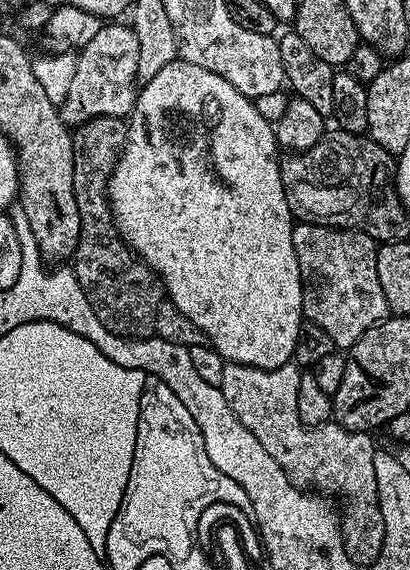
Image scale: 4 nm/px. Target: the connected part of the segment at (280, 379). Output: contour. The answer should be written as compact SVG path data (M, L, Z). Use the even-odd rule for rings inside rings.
M295 361L273 370L225 362L219 388L234 416L246 429L254 432L254 440L270 452L273 460L278 460L295 486L338 503L340 526L350 526L350 516L379 516L380 497L376 491L378 447L372 443L373 435L363 430L347 430L334 420L321 426L304 426L302 420L298 420L296 403L296 383L301 373L301 367Z

